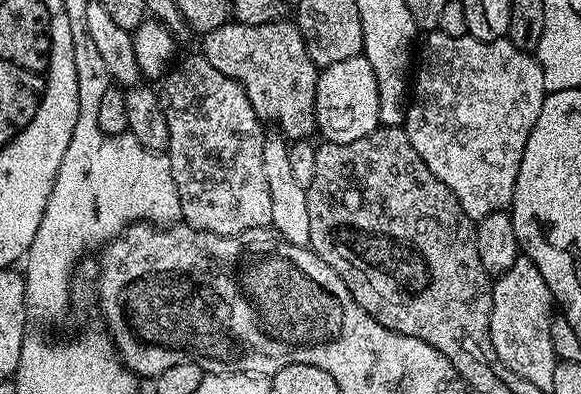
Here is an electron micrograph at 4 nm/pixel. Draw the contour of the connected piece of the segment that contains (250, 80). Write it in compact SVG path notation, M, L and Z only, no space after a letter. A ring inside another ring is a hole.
M292 19L267 22L263 26L247 26L230 22L219 26L219 30L204 33L200 40L202 48L200 51L206 62L215 66L215 70L219 70L219 74L227 74L227 78L231 78L243 86L255 114L262 122L269 123L270 120L271 123L277 124L276 131L289 142L309 140L314 135L317 119L313 111L315 110L315 90L317 89L319 69L311 58L311 54L307 54L303 34L297 29L297 25Z

